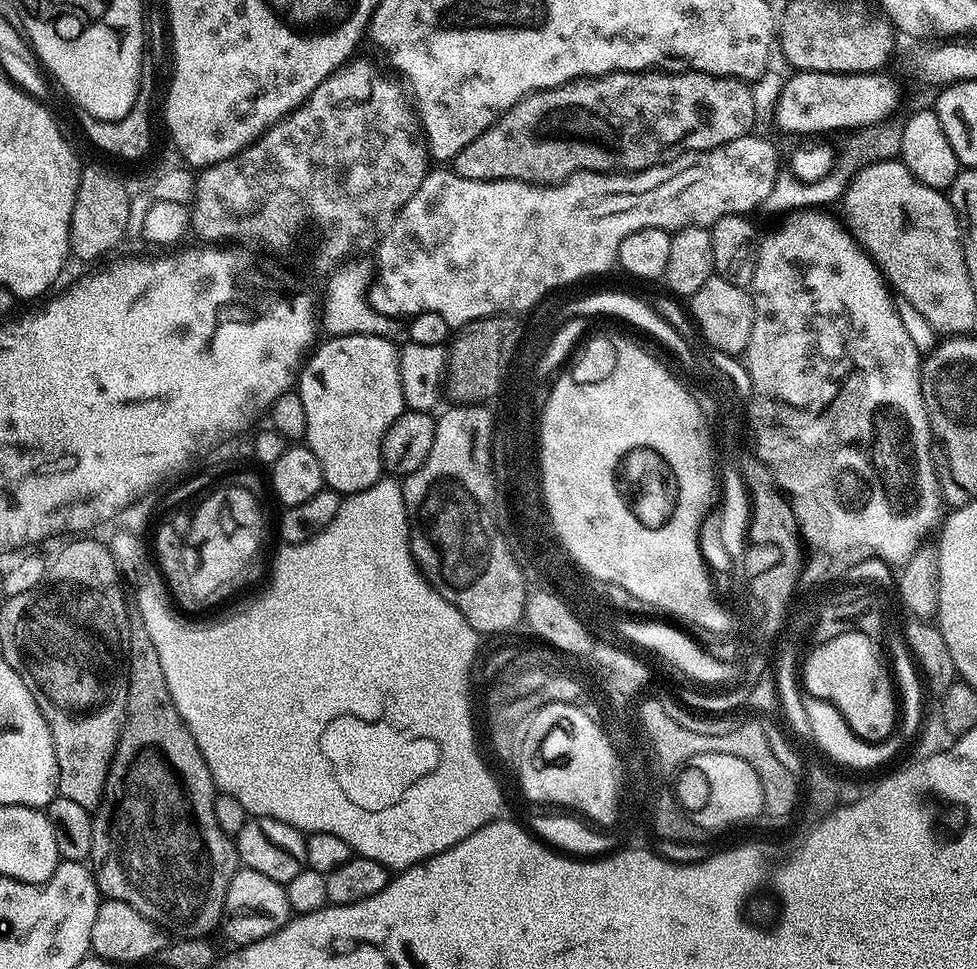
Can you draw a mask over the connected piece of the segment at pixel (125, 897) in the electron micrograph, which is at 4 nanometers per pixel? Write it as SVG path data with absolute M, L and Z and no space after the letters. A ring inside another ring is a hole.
M135 606L129 607L128 618L128 705L124 715L124 728L120 731L120 741L116 747L116 758L108 768L106 778L106 790L100 800L99 808L95 809L92 817L92 855L90 867L96 875L96 884L101 893L107 899L126 902L126 906L134 906L138 914L146 914L159 928L176 938L203 937L208 938L211 932L221 927L224 918L224 903L226 902L226 890L230 886L230 878L235 874L238 867L236 845L233 837L224 833L222 826L218 826L218 818L214 818L214 801L218 795L215 782L212 781L210 770L194 742L184 720L178 714L174 702L170 698L170 686L166 686L166 674L162 674L162 662L158 662L158 650L147 633L146 622Z

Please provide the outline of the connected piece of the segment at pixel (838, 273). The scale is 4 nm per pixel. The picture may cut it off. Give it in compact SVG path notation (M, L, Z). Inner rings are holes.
M819 207L795 209L781 219L784 221L765 240L763 237L759 241L754 278L750 285L754 330L750 334L746 353L748 372L751 380L756 383L756 404L752 404L752 416L756 416L756 433L752 438L760 436L760 452L764 452L764 460L768 460L768 464L780 472L780 488L792 505L796 527L804 524L800 532L808 532L816 544L828 544L828 548L844 548L844 544L872 544L872 548L880 548L880 552L884 552L885 564L903 566L927 541L924 539L932 531L932 535L937 531L942 520L942 497L940 478L936 474L934 441L922 398L922 355L915 348L913 339L906 334L896 309L893 289L885 280L880 266L860 247L847 227L828 212L831 211Z

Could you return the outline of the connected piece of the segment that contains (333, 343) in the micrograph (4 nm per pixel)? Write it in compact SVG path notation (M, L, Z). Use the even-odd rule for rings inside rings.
M333 335L322 344L305 359L298 373L298 391L302 406L306 406L304 440L314 458L318 458L318 464L322 466L322 478L331 491L341 494L361 492L381 480L384 472L380 457L382 438L406 410L402 378L398 370L398 348L391 339L380 336Z

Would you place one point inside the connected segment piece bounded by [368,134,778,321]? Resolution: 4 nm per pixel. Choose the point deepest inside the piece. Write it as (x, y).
(461, 247)

